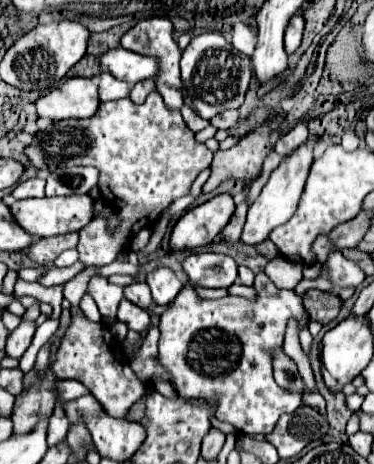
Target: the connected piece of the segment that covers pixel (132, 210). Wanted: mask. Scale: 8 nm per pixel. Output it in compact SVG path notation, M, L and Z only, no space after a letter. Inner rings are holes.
M152 92L140 106L130 98L102 102L92 118L54 122L46 132L36 134L34 142L26 148L26 154L34 166L48 170L64 164L98 168L98 188L102 198L110 206L114 204L120 224L110 230L106 220L92 220L80 230L78 260L86 268L110 264L120 252L126 252L132 238L142 228L152 226L174 198L188 194L190 184L212 162L212 152L204 144L194 142L194 134L184 124L180 112L168 110L158 92ZM70 146L88 148L82 154L66 158L64 152Z

